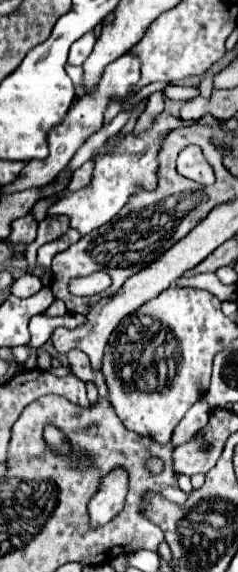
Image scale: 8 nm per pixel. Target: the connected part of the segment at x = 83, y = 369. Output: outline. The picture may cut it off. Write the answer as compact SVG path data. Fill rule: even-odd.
M72 349L72 351L68 353L68 365L70 365L72 373L74 373L80 381L84 381L84 383L94 383L96 389L98 389L98 395L100 395L102 399L108 397L108 393L106 393L106 383L104 383L102 373L92 369L90 359L88 359L82 351Z

